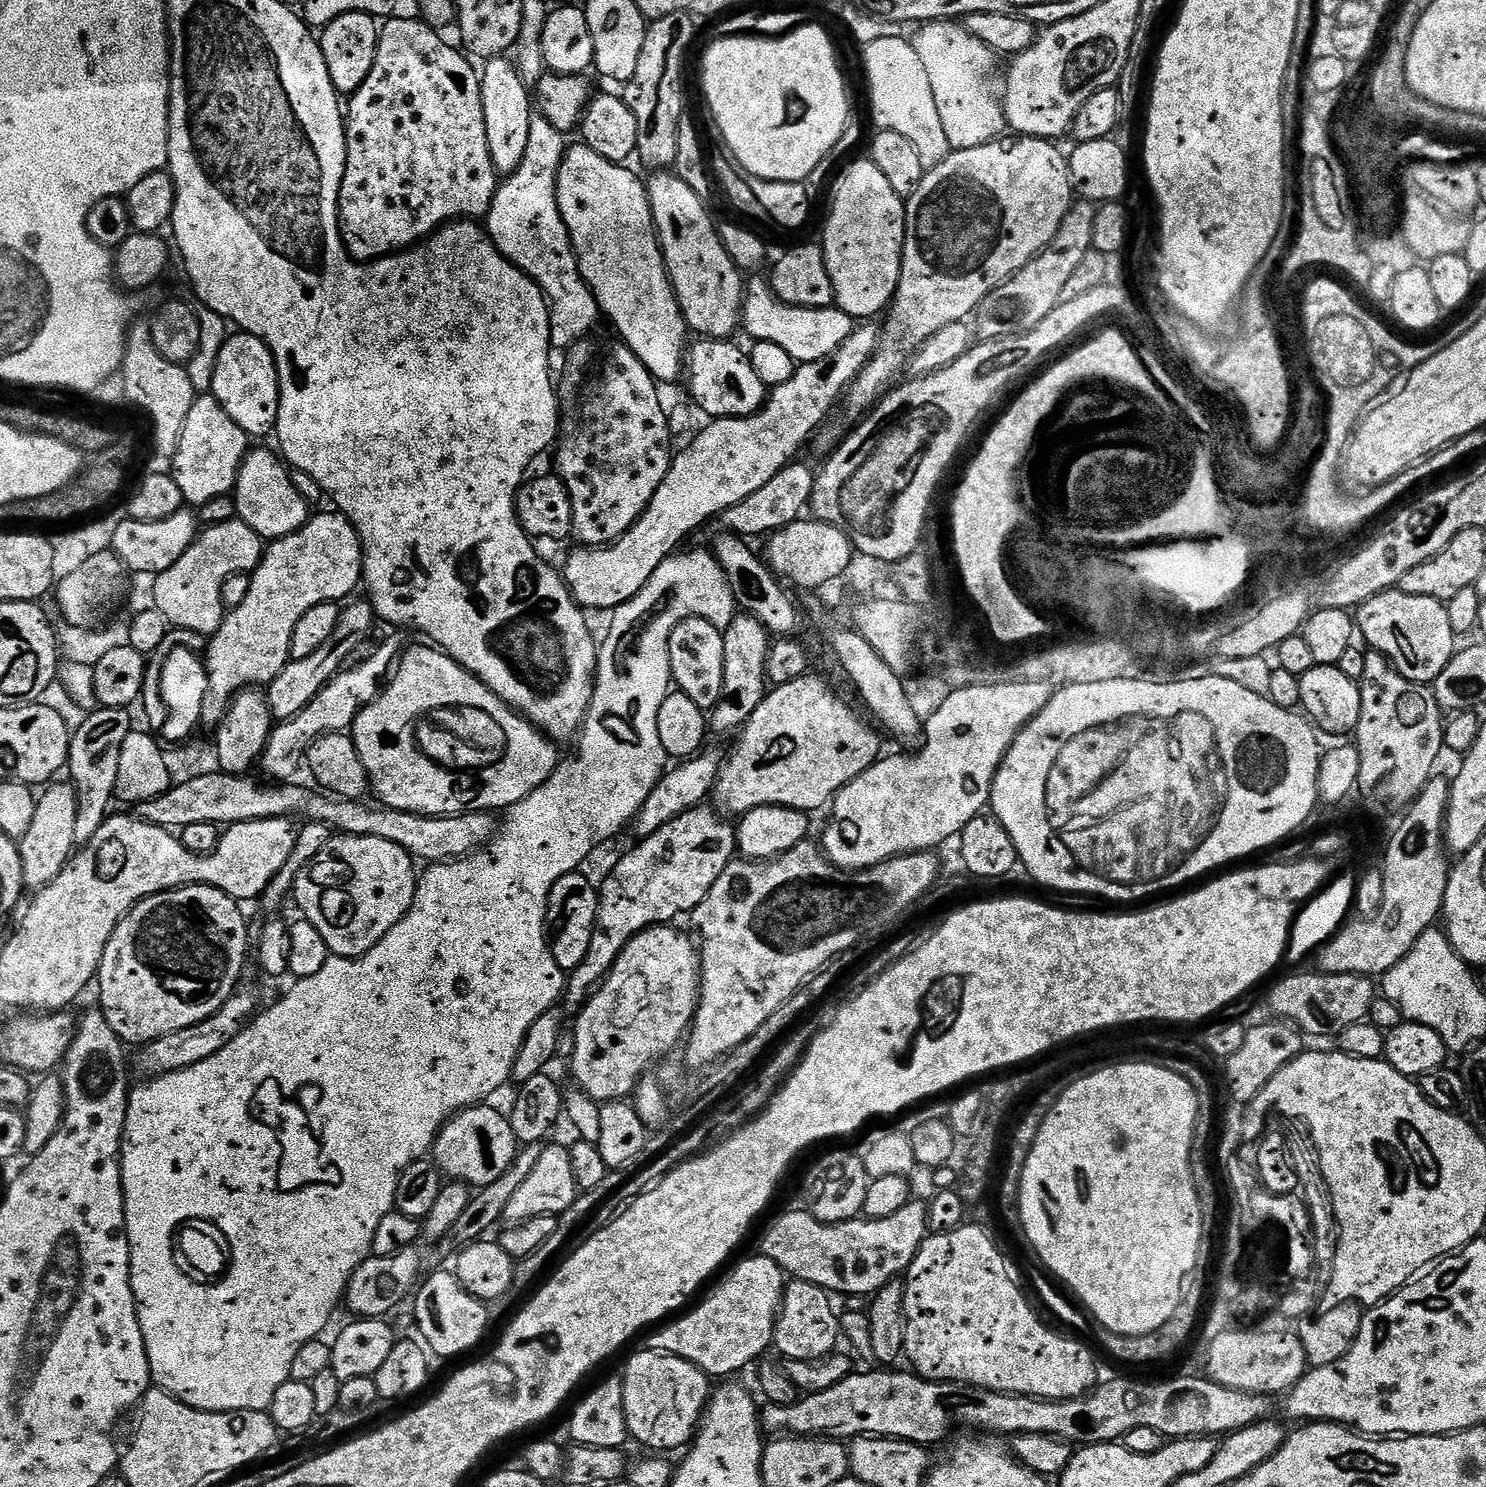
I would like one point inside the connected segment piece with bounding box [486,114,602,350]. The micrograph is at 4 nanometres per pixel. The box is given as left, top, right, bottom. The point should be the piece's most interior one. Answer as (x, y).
(524, 224)

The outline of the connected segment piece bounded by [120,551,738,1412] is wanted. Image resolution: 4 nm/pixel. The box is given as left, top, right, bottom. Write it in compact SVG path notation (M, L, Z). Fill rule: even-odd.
M711 551L683 552L673 554L667 560L664 560L662 566L658 566L658 570L654 570L654 574L650 574L650 582L646 582L646 586L642 586L642 590L638 590L638 594L634 594L634 598L630 598L630 602L618 606L611 613L612 621L608 624L608 633L605 634L604 641L601 639L598 644L596 685L592 687L592 701L584 719L584 727L578 736L580 745L576 748L576 757L573 760L566 761L565 764L564 761L557 763L556 768L552 772L552 777L545 784L538 786L538 790L534 790L526 798L522 798L522 802L510 805L503 813L504 820L502 816L492 839L488 841L485 847L471 852L468 856L461 856L458 860L446 860L443 864L427 865L423 869L425 872L421 871L419 873L416 881L414 902L410 906L410 910L373 948L366 950L366 954L354 957L329 955L326 966L322 966L322 970L318 970L318 974L310 974L310 978L297 979L295 981L296 985L277 1004L270 1005L264 1013L261 1011L227 1046L222 1050L218 1050L218 1054L214 1054L214 1058L206 1058L189 1068L174 1070L161 1076L145 1079L143 1082L140 1082L144 1084L138 1085L137 1088L135 1085L129 1091L124 1140L120 1143L120 1181L122 1182L122 1190L124 1191L124 1231L128 1234L128 1244L132 1248L132 1253L130 1254L130 1262L132 1263L132 1293L136 1299L136 1313L140 1319L140 1329L142 1330L142 1338L146 1346L146 1358L150 1366L152 1383L166 1394L178 1398L178 1402L182 1402L186 1406L197 1408L203 1412L268 1412L271 1409L274 1402L274 1394L278 1394L278 1386L282 1386L290 1378L290 1366L294 1366L294 1357L297 1356L298 1350L302 1350L302 1346L306 1346L306 1342L325 1335L323 1333L324 1327L331 1322L332 1315L336 1312L336 1307L339 1304L341 1307L344 1300L344 1291L348 1288L348 1283L354 1274L354 1270L358 1270L358 1266L362 1266L362 1262L372 1255L374 1230L378 1230L378 1222L382 1222L382 1218L386 1218L386 1214L390 1214L396 1207L398 1178L402 1174L402 1170L406 1166L410 1166L410 1162L423 1160L431 1153L432 1146L436 1142L436 1136L440 1133L441 1128L444 1127L444 1123L447 1120L452 1119L457 1112L463 1112L465 1108L474 1108L478 1104L485 1103L489 1099L487 1096L494 1095L504 1083L509 1083L516 1055L526 1038L526 1034L530 1030L530 1026L534 1026L534 1022L538 1022L538 1018L542 1018L542 1014L546 1014L551 1008L555 1008L561 1003L566 991L566 973L558 966L558 962L554 962L554 954L550 947L550 937L546 931L550 890L554 890L554 882L558 882L558 878L577 871L581 867L579 864L591 854L592 847L596 844L596 839L608 840L611 836L618 835L627 824L629 827L635 821L636 815L639 814L646 802L646 798L650 798L654 786L660 781L661 776L666 771L666 765L664 765L666 757L662 750L662 738L658 738L658 710L662 710L662 702L666 702L668 693L674 684L670 664L671 631L680 622L688 618L705 619L706 622L710 622L718 629L723 630L732 625L732 619L738 614L736 595L728 579L724 577L722 566L716 561L715 555Z

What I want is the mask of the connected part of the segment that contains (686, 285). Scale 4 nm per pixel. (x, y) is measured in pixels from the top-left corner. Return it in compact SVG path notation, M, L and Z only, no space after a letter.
M660 170L647 177L648 201L652 207L652 220L656 223L656 234L660 241L660 253L664 255L664 267L668 269L668 281L672 283L672 289L676 291L678 306L684 315L684 321L688 323L693 333L704 338L714 340L727 340L733 334L735 328L742 324L742 305L746 291L745 281L740 281L741 269L726 254L726 250L720 241L717 225L712 225L708 212L704 209L705 201L699 194L691 189L680 176L672 170Z

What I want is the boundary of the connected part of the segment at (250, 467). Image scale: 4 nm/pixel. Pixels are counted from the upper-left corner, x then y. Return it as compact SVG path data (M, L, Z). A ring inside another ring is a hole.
M256 447L249 450L240 463L234 489L235 515L265 542L294 534L301 526L307 524L310 515L309 501L304 500L298 490L294 490L285 461L275 451L272 452Z

